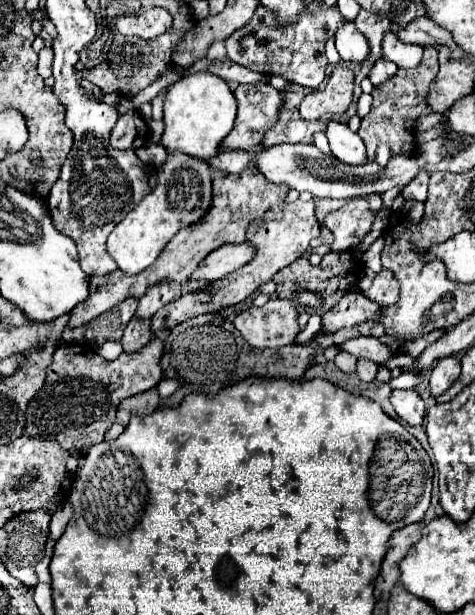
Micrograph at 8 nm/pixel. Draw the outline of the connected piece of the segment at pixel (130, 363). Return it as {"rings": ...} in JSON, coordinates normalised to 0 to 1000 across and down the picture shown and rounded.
{"rings":[[[331,548],[318,551],[297,571],[276,577],[259,574],[242,587],[217,584],[179,558],[133,558],[116,571],[112,590],[99,597],[99,616],[91,629],[61,652],[48,707],[116,714],[128,720],[128,727],[149,733],[149,740],[171,746],[183,727],[217,717],[259,649],[322,633],[343,616],[343,600],[335,593],[339,580],[343,554]]]}

